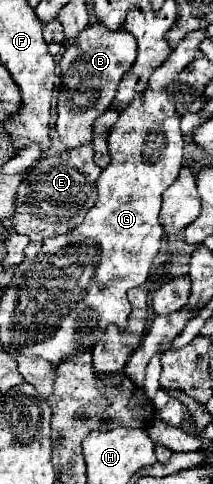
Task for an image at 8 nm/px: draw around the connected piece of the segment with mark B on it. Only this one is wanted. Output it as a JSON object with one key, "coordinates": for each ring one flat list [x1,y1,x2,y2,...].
{"coordinates":[[101,23,87,25,71,47,61,55,61,83,57,99,57,135,67,149,91,143,91,123,109,109,121,77,131,69,137,57,137,43,125,29,111,31]]}

